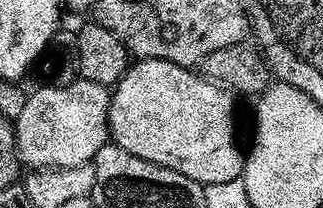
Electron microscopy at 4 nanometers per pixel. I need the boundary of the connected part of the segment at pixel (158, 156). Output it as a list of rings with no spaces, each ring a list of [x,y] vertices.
[[[140,59],[132,62],[111,91],[111,104],[107,110],[110,142],[133,153],[133,157],[153,161],[204,185],[233,181],[242,176],[245,151],[239,148],[239,139],[235,136],[232,92],[202,74],[195,73],[192,68],[182,67],[173,61]]]

